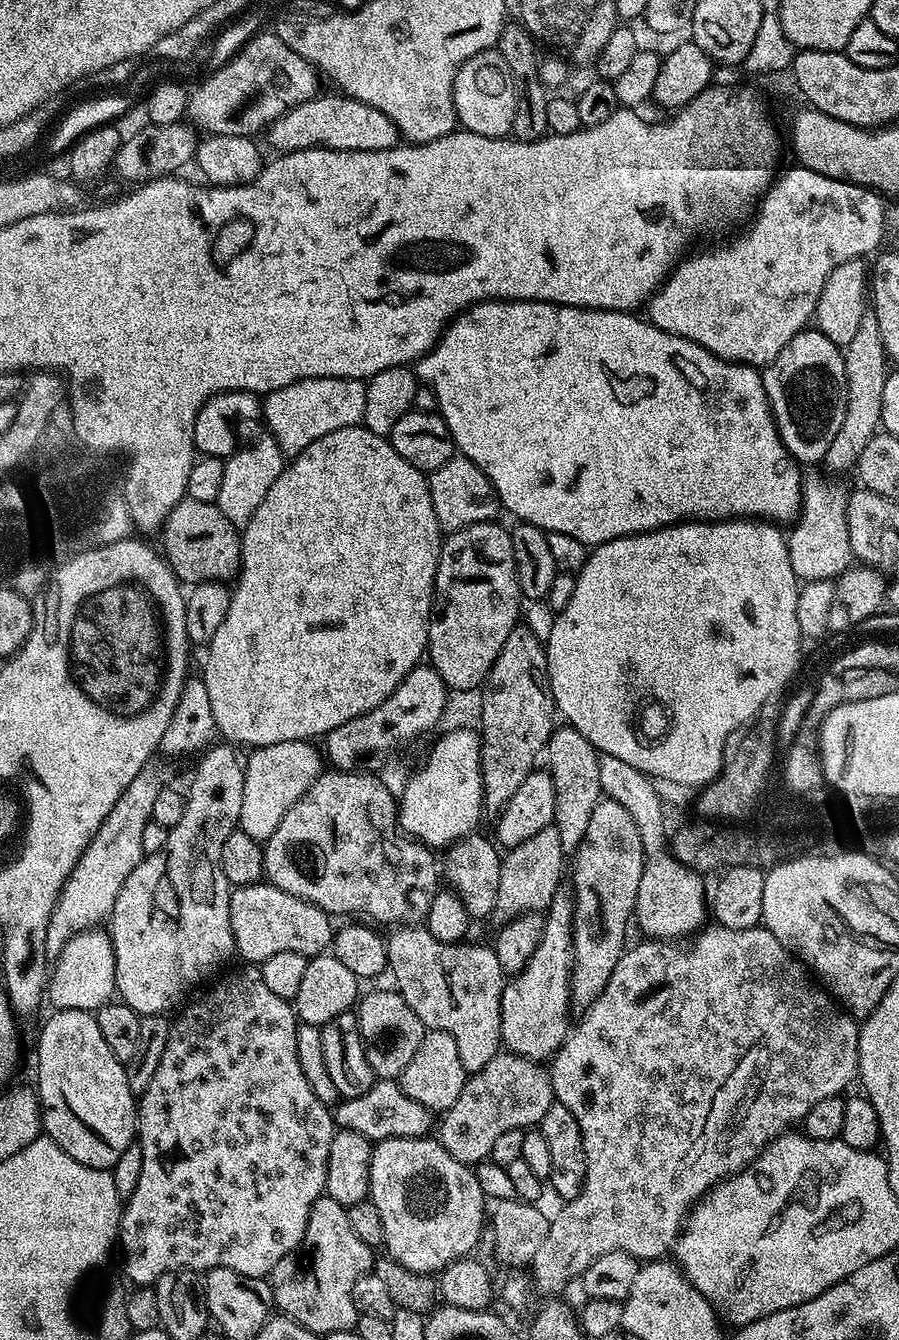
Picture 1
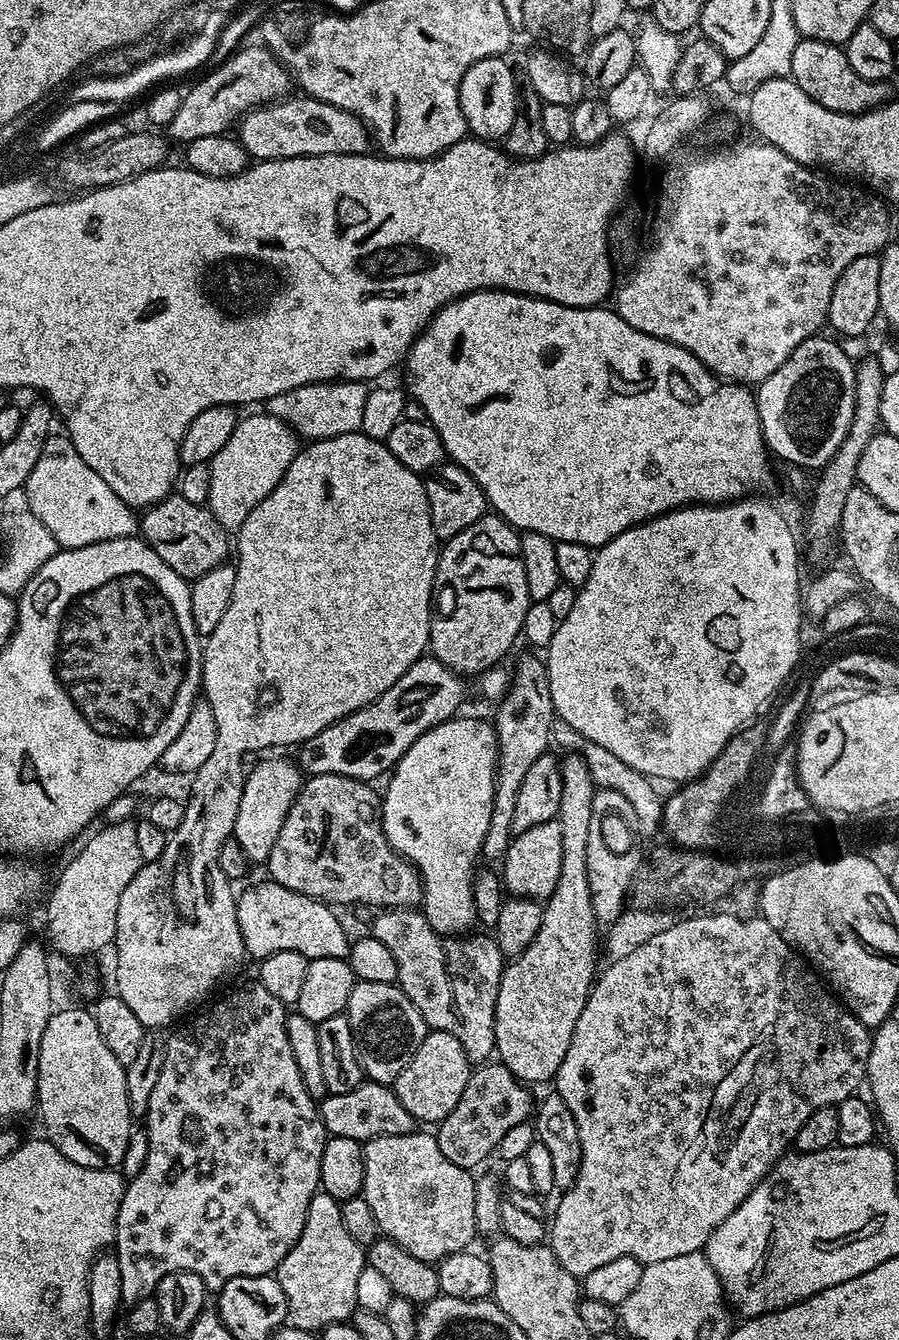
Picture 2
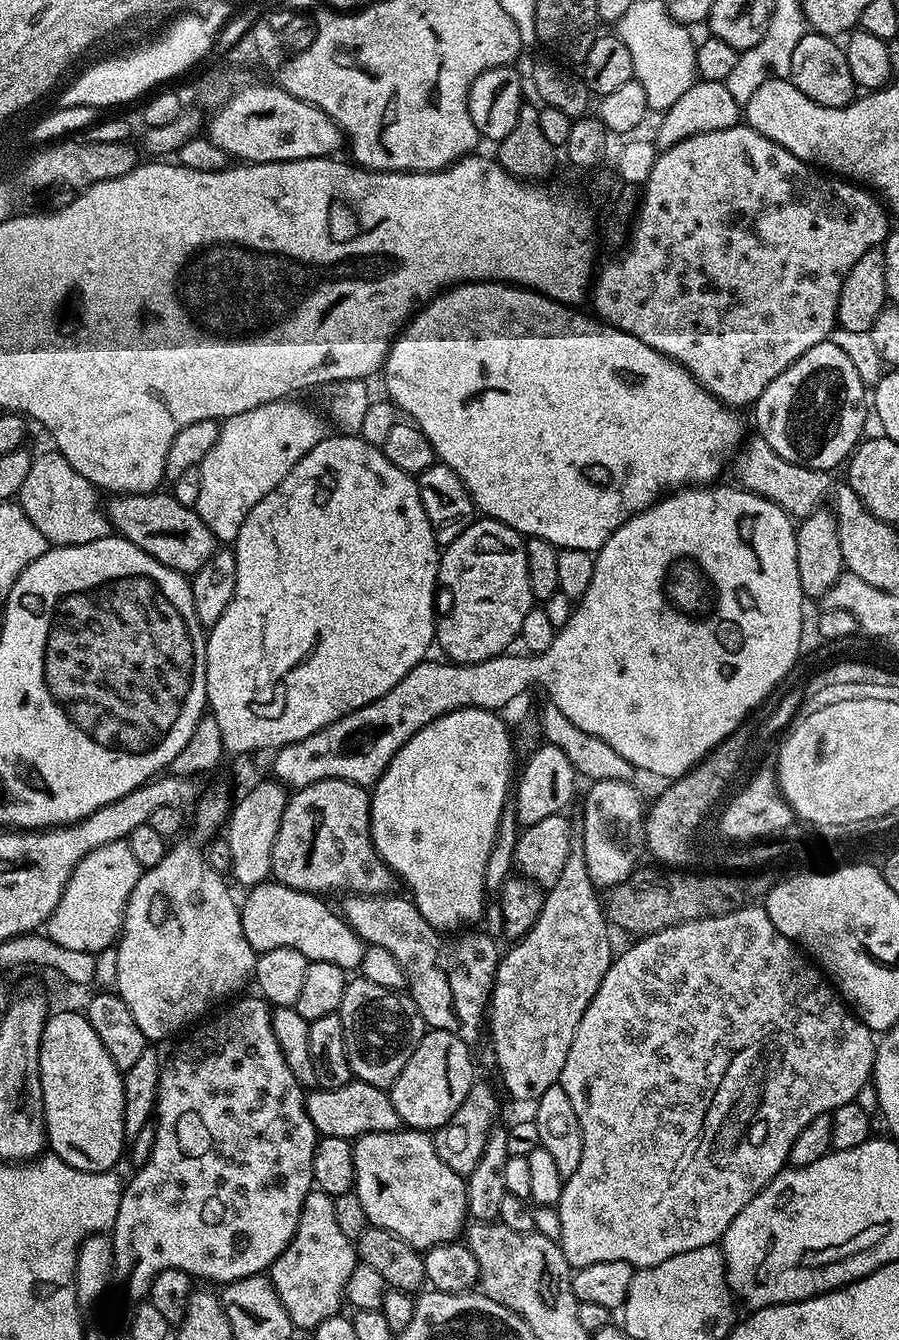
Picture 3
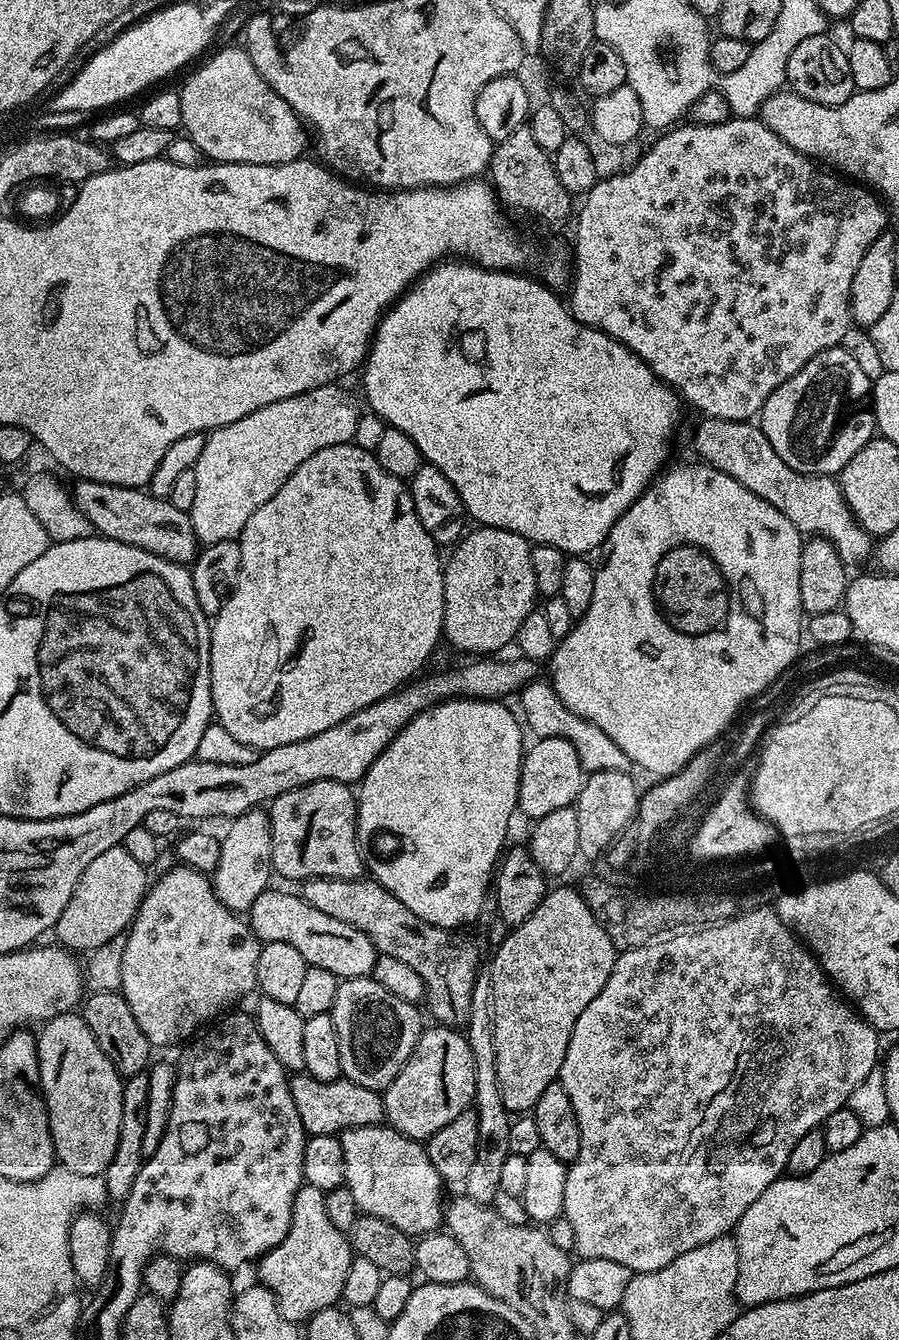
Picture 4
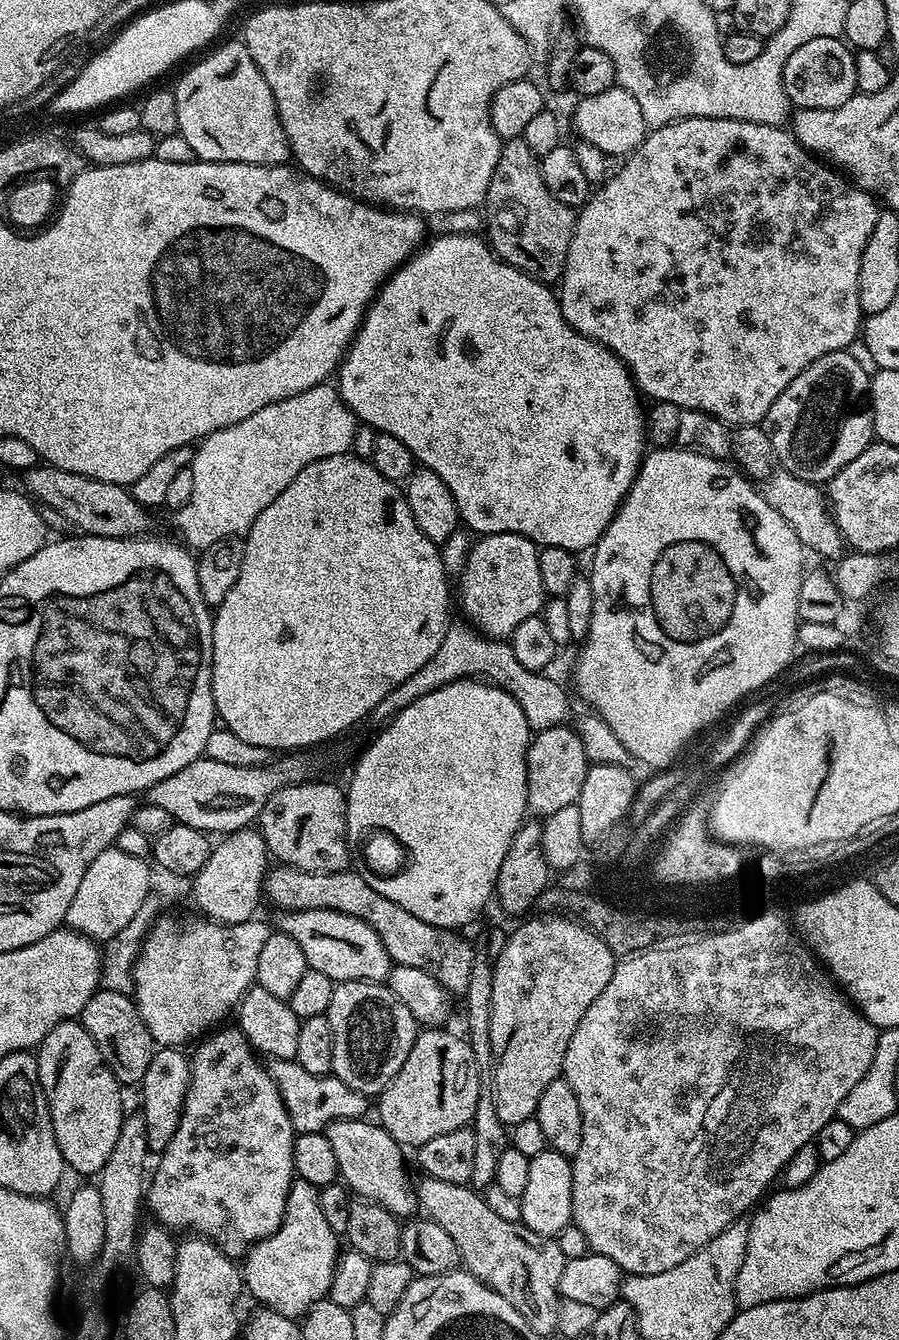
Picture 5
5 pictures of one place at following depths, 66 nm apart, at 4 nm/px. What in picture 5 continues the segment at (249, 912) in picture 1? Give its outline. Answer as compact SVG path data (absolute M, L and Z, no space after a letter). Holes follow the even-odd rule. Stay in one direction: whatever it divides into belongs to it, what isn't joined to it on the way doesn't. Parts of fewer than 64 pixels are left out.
M298 910L284 912L281 917L279 931L302 946L302 954L306 954L309 968L318 970L318 974L326 974L326 978L334 982L387 981L393 962L386 954L386 946L382 946L382 938L378 938L366 922L334 910Z

